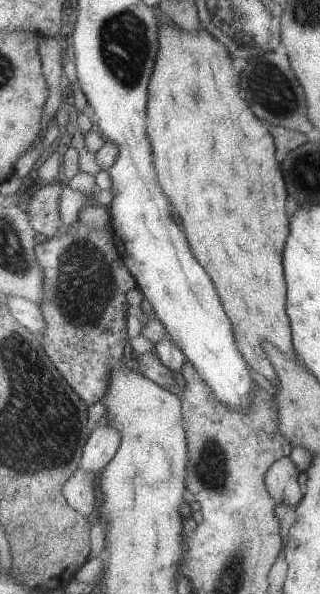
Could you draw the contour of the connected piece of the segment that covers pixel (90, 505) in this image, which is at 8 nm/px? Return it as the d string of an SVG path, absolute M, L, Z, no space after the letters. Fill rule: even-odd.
M81 466L64 485L64 497L81 517L88 517L96 509L96 492L99 491L100 473L86 471Z

